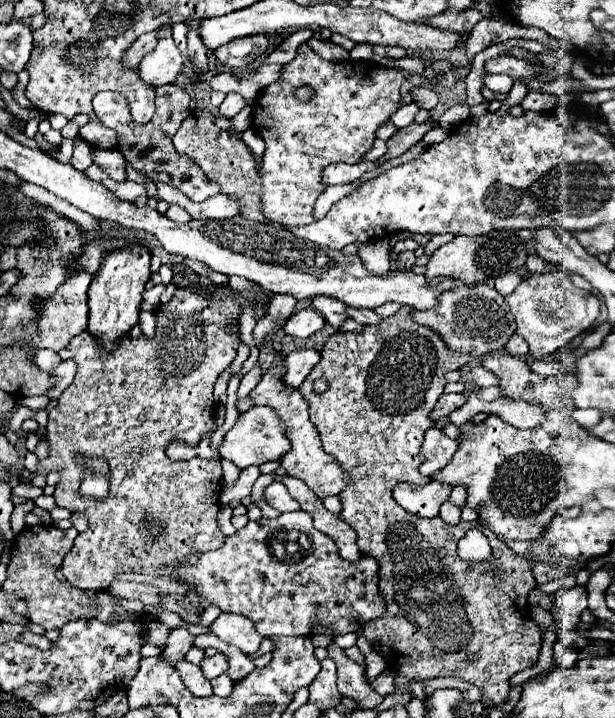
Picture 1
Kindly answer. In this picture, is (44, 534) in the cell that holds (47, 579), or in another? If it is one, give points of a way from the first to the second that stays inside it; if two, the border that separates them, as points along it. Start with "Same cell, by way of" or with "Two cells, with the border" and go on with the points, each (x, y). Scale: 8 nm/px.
Same cell, by way of (47, 557)

